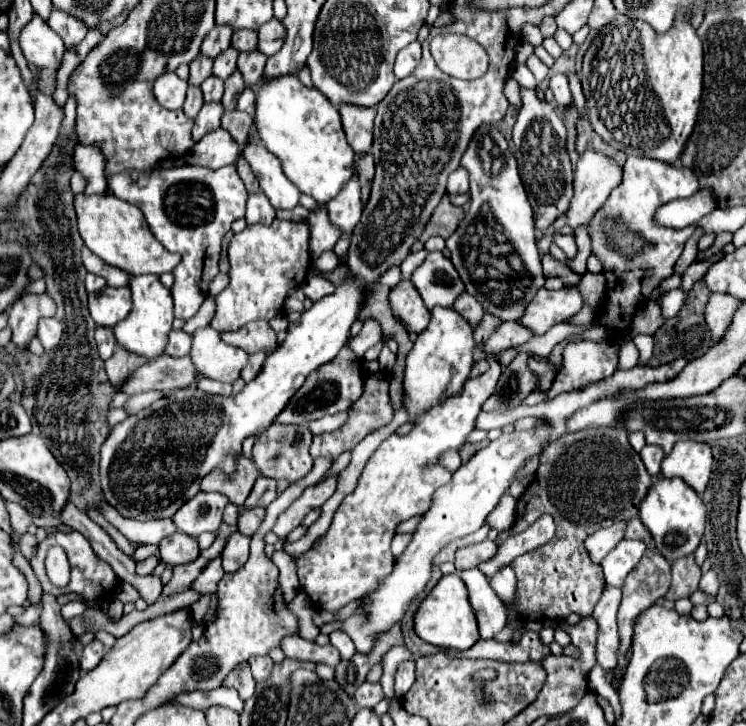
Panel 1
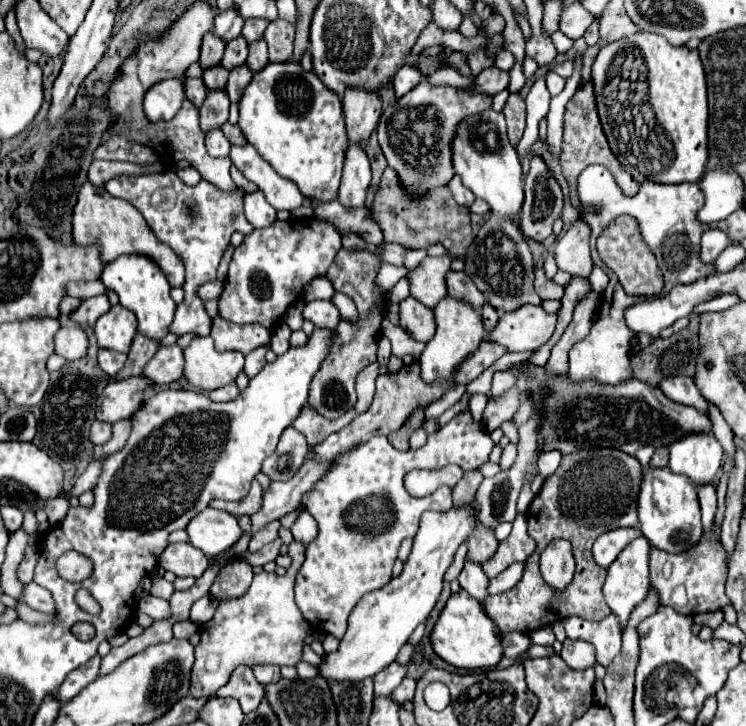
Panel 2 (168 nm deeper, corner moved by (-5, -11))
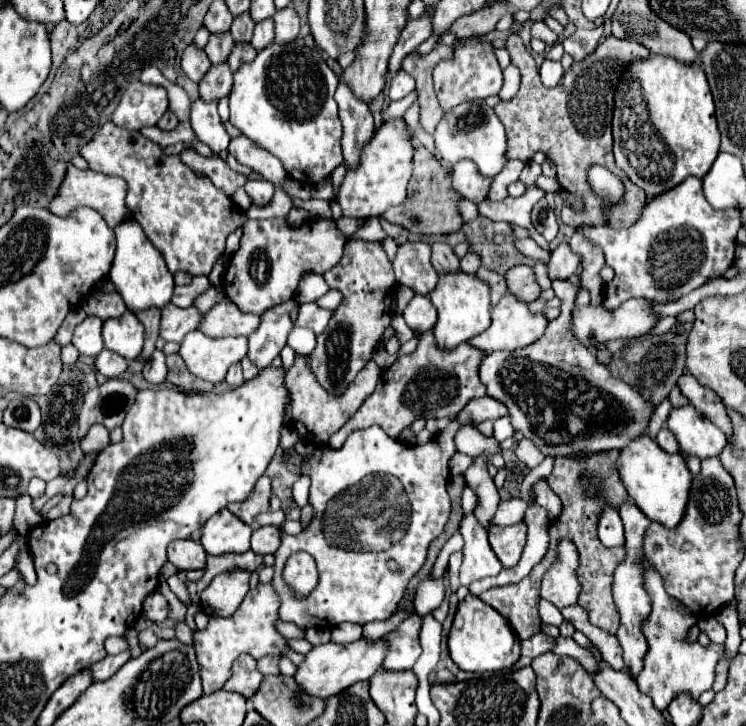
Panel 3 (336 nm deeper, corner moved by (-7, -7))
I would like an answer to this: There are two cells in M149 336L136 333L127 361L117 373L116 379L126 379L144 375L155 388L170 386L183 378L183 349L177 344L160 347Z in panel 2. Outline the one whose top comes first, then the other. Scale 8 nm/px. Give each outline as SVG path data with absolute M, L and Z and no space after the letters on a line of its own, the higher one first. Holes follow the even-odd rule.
M142 332L136 333L129 353L126 354L127 361L123 369L117 373L116 379L123 380L144 375L144 368L155 356L159 345L159 342L154 342L149 336L142 335Z
M180 346L159 347L144 368L144 378L148 378L155 388L170 386L183 378L183 367L184 356Z

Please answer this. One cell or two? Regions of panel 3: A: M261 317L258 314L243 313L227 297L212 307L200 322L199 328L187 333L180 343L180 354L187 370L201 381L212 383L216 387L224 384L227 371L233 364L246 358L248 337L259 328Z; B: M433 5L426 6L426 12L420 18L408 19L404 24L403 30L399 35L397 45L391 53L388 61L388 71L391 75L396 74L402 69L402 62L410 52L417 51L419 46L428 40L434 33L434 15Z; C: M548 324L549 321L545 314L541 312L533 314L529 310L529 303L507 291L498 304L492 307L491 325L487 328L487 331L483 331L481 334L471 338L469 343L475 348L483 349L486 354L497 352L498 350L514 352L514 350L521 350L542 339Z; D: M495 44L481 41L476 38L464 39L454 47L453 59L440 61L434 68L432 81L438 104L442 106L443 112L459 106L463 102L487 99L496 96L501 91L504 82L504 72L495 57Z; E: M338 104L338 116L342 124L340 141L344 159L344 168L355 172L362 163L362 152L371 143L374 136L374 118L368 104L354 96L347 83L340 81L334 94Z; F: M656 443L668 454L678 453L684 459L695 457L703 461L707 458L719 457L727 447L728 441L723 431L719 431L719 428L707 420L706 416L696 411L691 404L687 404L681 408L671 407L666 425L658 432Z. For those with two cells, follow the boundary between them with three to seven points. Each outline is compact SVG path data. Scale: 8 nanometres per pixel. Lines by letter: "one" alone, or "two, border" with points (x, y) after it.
A: two, border (197, 329), (212, 338), (225, 338), (236, 335), (247, 337)
B: one
C: one
D: one
E: one
F: two, border (665, 425), (677, 442), (678, 452)

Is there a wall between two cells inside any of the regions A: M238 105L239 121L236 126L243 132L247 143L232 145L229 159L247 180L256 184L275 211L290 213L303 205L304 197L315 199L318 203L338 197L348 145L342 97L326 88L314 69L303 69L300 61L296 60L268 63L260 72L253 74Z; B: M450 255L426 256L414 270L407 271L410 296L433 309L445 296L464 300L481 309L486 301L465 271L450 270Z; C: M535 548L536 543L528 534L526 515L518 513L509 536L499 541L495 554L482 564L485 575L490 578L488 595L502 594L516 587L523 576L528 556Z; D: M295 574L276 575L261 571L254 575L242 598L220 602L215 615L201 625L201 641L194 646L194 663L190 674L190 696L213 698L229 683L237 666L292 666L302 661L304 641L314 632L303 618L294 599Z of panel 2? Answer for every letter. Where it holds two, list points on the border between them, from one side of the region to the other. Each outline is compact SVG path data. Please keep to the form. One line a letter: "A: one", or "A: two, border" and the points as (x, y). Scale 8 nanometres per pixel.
A: two, border (247, 143), (250, 143), (280, 175), (290, 179), (298, 187), (303, 197)
B: two, border (449, 270), (444, 275), (444, 284), (448, 295)
C: two, border (525, 561), (514, 561), (490, 579)
D: one

